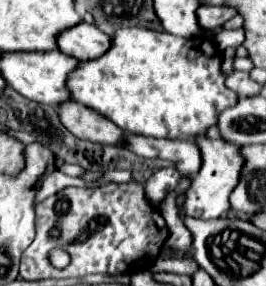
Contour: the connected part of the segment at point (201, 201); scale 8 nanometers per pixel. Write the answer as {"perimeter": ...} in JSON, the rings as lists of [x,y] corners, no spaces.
{"perimeter":[[[197,136],[195,144],[201,150],[201,160],[203,162],[201,162],[201,168],[199,168],[197,176],[193,178],[191,188],[185,194],[183,214],[191,216],[191,218],[199,218],[199,220],[219,218],[219,216],[229,212],[229,194],[237,186],[237,180],[239,180],[239,174],[241,174],[243,156],[239,154],[237,146],[229,146],[223,140],[211,140],[207,136]]]}

